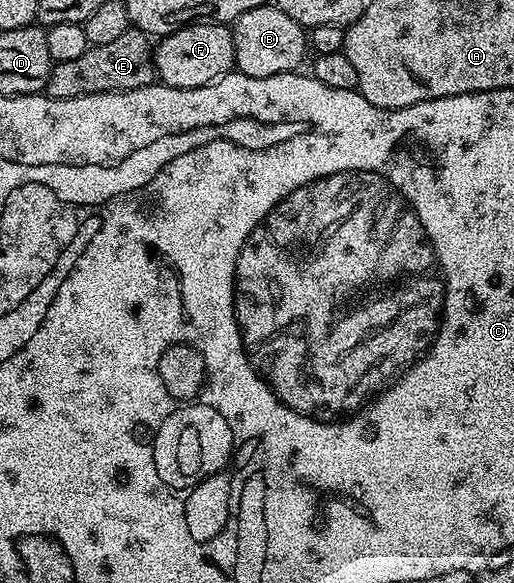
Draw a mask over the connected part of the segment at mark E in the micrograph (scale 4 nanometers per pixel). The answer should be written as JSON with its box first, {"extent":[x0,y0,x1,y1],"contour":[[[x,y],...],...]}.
{"extent":[44,29,154,99],"contour":[[[130,29],[116,41],[111,41],[111,45],[90,45],[81,56],[74,57],[71,61],[54,63],[44,94],[50,95],[52,99],[70,99],[95,93],[130,91],[150,86],[154,79],[150,36],[143,31]]]}

